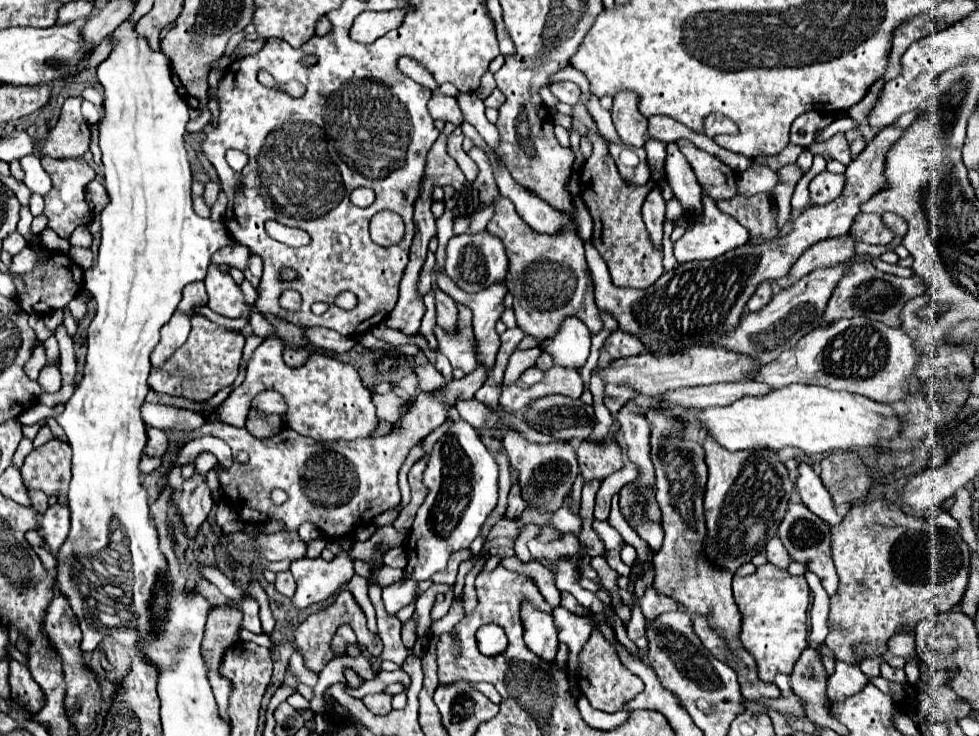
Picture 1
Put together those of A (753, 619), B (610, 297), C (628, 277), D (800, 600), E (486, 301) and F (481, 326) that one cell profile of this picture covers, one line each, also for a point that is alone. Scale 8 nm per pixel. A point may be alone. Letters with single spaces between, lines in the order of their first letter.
A D
B
C
E F

